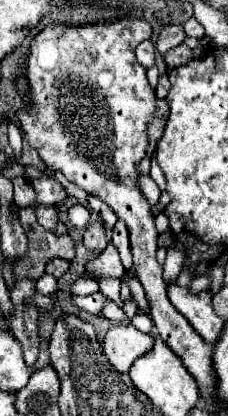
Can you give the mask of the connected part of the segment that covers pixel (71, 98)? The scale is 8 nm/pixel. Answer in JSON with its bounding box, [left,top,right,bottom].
[18,18,212,400]

